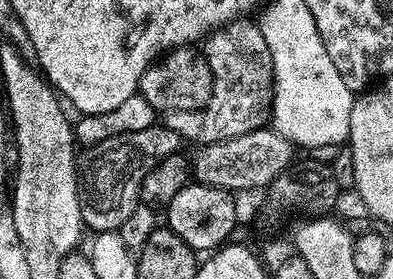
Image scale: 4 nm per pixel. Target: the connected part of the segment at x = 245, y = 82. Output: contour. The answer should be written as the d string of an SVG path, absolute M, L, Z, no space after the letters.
M241 16L212 31L202 42L202 53L213 74L212 98L203 110L172 111L162 114L162 125L173 130L181 140L200 142L201 147L231 138L246 136L269 121L273 95L271 54L255 21Z

